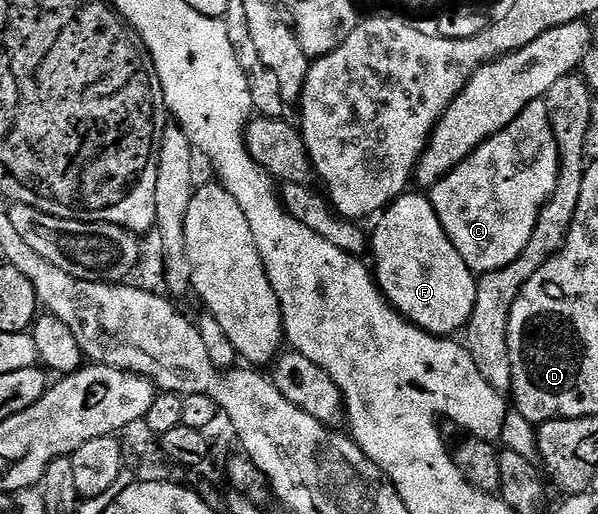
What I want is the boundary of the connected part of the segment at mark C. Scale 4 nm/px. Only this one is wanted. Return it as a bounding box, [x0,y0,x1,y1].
[428,101,559,275]

